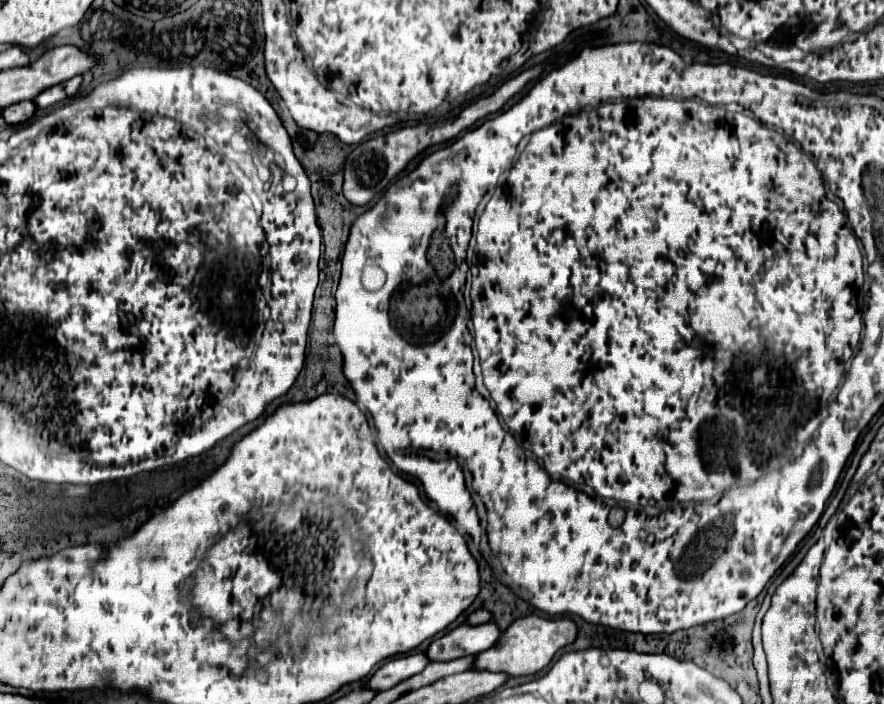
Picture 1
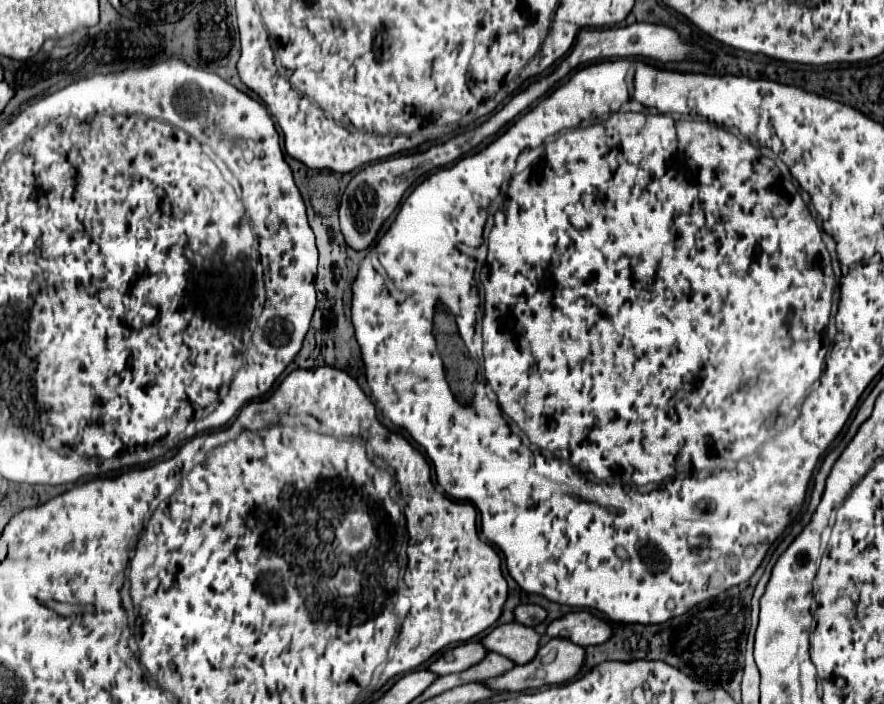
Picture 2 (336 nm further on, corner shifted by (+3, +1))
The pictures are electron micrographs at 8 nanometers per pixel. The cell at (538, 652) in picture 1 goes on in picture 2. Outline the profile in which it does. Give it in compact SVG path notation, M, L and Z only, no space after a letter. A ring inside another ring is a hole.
M576 611L550 623L546 633L548 637L562 637L580 647L588 647L606 643L612 637L612 625L588 611Z

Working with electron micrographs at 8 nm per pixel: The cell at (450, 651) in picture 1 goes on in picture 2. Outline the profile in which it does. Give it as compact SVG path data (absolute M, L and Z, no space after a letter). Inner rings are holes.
M508 623L492 629L482 643L500 655L508 655L518 665L530 663L540 649L540 635L526 625Z

